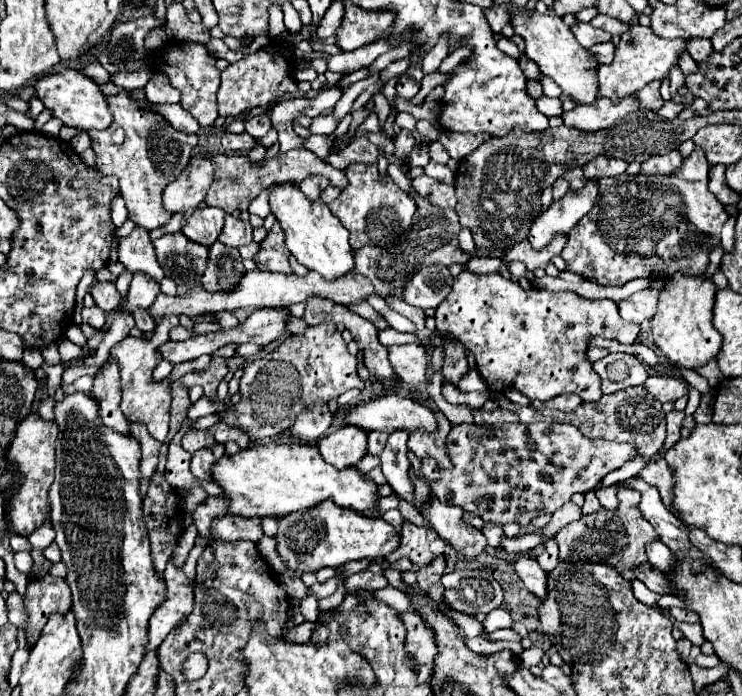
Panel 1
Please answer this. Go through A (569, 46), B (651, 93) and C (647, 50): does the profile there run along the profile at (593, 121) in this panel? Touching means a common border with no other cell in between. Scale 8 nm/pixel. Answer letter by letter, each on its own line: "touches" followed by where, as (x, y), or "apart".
A: touches (589, 103)
B: touches (637, 100)
C: touches (614, 101)

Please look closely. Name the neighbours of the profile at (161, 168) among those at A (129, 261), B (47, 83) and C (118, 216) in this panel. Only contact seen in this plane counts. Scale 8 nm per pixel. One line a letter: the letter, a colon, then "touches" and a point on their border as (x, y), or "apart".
A: touches (143, 228)
B: touches (111, 116)
C: touches (125, 205)

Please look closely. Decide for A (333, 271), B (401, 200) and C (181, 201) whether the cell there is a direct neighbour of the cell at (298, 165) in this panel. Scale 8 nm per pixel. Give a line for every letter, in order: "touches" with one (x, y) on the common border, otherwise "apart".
A: touches (286, 181)
B: touches (347, 179)
C: touches (212, 175)

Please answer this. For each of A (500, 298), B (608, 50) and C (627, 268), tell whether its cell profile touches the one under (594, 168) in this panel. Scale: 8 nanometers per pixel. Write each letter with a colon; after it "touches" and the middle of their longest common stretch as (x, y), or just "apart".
A: apart
B: apart
C: touches (612, 176)

